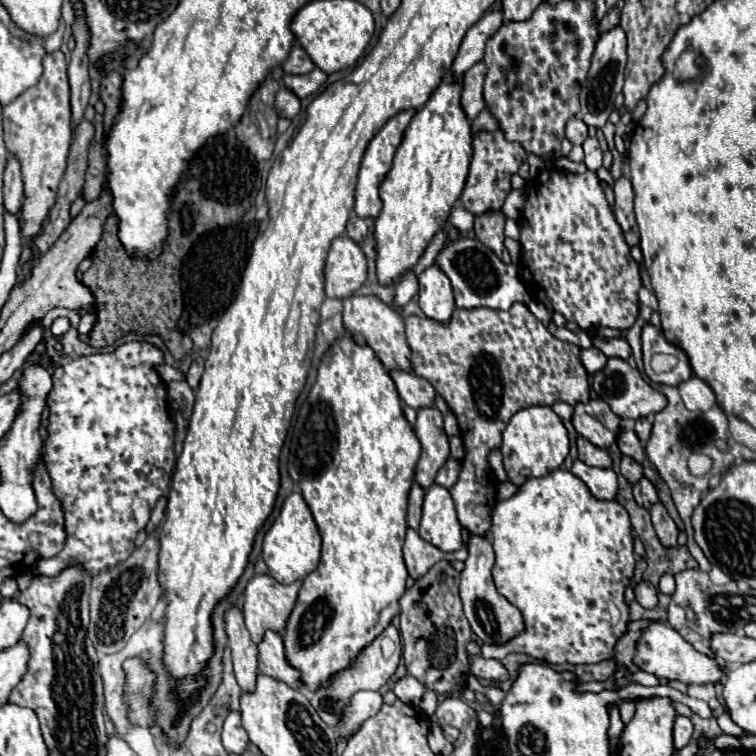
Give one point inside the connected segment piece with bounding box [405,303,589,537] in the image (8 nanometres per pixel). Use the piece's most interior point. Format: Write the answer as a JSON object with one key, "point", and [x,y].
{"point":[487,365]}

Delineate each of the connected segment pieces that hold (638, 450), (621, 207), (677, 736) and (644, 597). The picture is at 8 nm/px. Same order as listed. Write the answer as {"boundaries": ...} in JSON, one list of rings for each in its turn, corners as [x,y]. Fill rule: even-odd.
{"boundaries":[[[[623,429],[617,437],[617,445],[621,449],[623,455],[629,455],[631,459],[637,459],[637,463],[645,463],[647,461],[647,455],[645,455],[645,447],[641,445],[641,441],[637,439],[635,431],[627,431]]],[[[623,175],[615,181],[615,219],[623,231],[631,231],[635,227],[635,213],[633,213],[633,187],[631,179]]],[[[677,715],[675,719],[675,727],[673,727],[673,741],[675,741],[675,749],[683,749],[685,745],[689,745],[693,739],[693,723],[687,717]]],[[[643,581],[643,583],[639,583],[637,587],[635,587],[635,599],[639,601],[639,605],[641,607],[645,607],[645,609],[655,609],[657,607],[657,587],[653,587],[651,583],[647,583],[647,581]]]]}

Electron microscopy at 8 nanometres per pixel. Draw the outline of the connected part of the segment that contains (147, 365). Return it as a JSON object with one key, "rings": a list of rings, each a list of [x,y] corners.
{"rings":[[[129,341],[129,343],[119,345],[113,353],[93,353],[93,355],[87,355],[87,357],[77,357],[69,365],[57,367],[53,371],[53,391],[49,393],[49,399],[47,399],[47,407],[49,407],[49,425],[47,425],[47,431],[49,431],[49,435],[47,435],[47,441],[43,443],[41,459],[43,459],[43,465],[47,469],[49,477],[51,477],[53,493],[61,501],[61,507],[63,507],[67,539],[65,539],[63,549],[57,555],[53,555],[49,559],[39,559],[33,565],[33,573],[35,575],[57,577],[67,567],[81,567],[85,573],[95,577],[101,571],[107,571],[109,567],[115,567],[117,563],[125,561],[133,553],[137,533],[141,529],[145,529],[145,525],[147,525],[147,521],[151,517],[151,511],[157,505],[157,501],[163,495],[167,495],[171,473],[173,473],[173,465],[175,465],[175,423],[167,415],[167,403],[165,403],[167,389],[165,389],[163,379],[157,373],[157,367],[163,365],[163,363],[165,363],[163,351],[159,347],[155,347],[153,343],[147,343],[147,341]]]}

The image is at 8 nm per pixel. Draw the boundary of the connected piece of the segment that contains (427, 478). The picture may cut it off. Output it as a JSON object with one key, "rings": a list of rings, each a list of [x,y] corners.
{"rings":[[[437,407],[417,411],[415,435],[421,441],[421,457],[415,469],[415,481],[421,489],[429,489],[437,471],[449,459],[449,437],[443,431],[443,415]]]}

